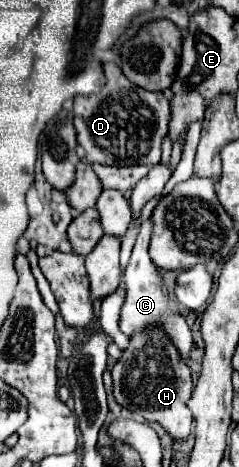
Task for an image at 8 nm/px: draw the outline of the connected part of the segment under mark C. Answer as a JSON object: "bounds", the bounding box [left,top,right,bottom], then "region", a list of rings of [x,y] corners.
{"bounds":[119,219,193,361],"region":[[[151,219],[149,221],[143,221],[141,225],[141,231],[137,235],[137,241],[135,241],[135,247],[133,247],[133,253],[131,253],[131,259],[129,259],[129,265],[125,267],[125,275],[123,275],[123,283],[127,287],[127,293],[125,293],[125,303],[121,307],[121,317],[119,317],[119,329],[131,337],[133,333],[141,333],[141,331],[147,331],[151,327],[161,327],[163,333],[169,337],[169,341],[175,345],[179,357],[183,361],[189,359],[189,351],[193,347],[193,337],[191,337],[191,329],[185,321],[185,317],[173,309],[167,301],[167,295],[163,293],[163,279],[161,279],[161,273],[157,267],[153,267],[153,261],[149,259],[149,233],[151,233]]]}

